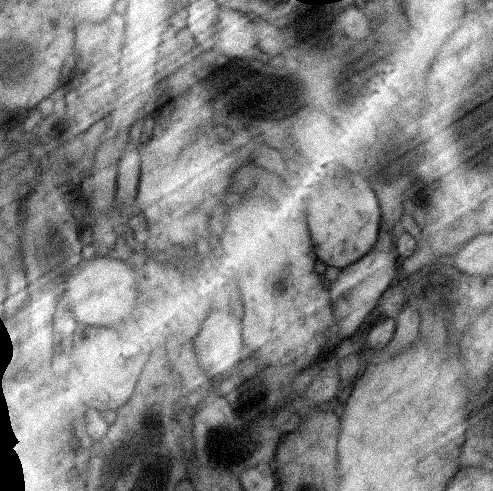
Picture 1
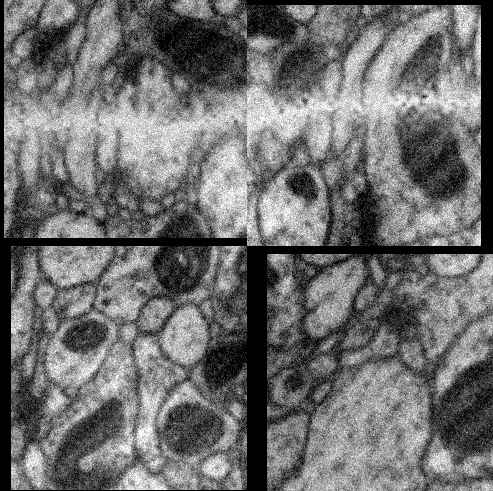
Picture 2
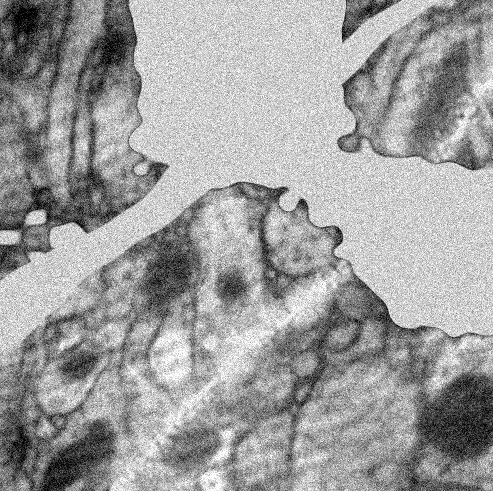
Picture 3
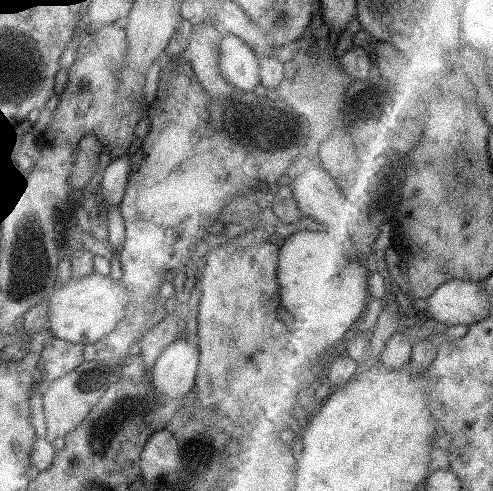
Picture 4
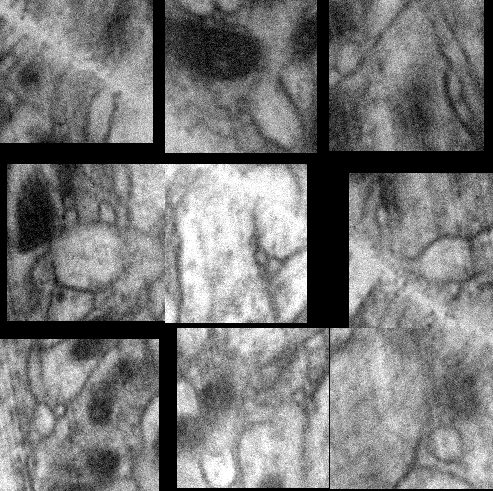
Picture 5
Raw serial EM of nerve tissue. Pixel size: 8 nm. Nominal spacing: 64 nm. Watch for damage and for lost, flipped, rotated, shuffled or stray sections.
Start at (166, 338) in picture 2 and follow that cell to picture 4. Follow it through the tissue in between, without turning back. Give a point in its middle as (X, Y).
(173, 372)

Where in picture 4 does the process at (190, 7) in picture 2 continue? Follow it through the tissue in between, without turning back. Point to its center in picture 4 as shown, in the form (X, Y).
(241, 66)

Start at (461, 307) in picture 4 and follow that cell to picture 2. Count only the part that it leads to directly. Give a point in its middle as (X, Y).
(460, 258)

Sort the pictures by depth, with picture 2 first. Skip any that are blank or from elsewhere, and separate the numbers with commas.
2, 3, 1, 5, 4

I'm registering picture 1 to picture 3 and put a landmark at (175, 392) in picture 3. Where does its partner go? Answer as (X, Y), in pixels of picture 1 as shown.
(222, 382)

